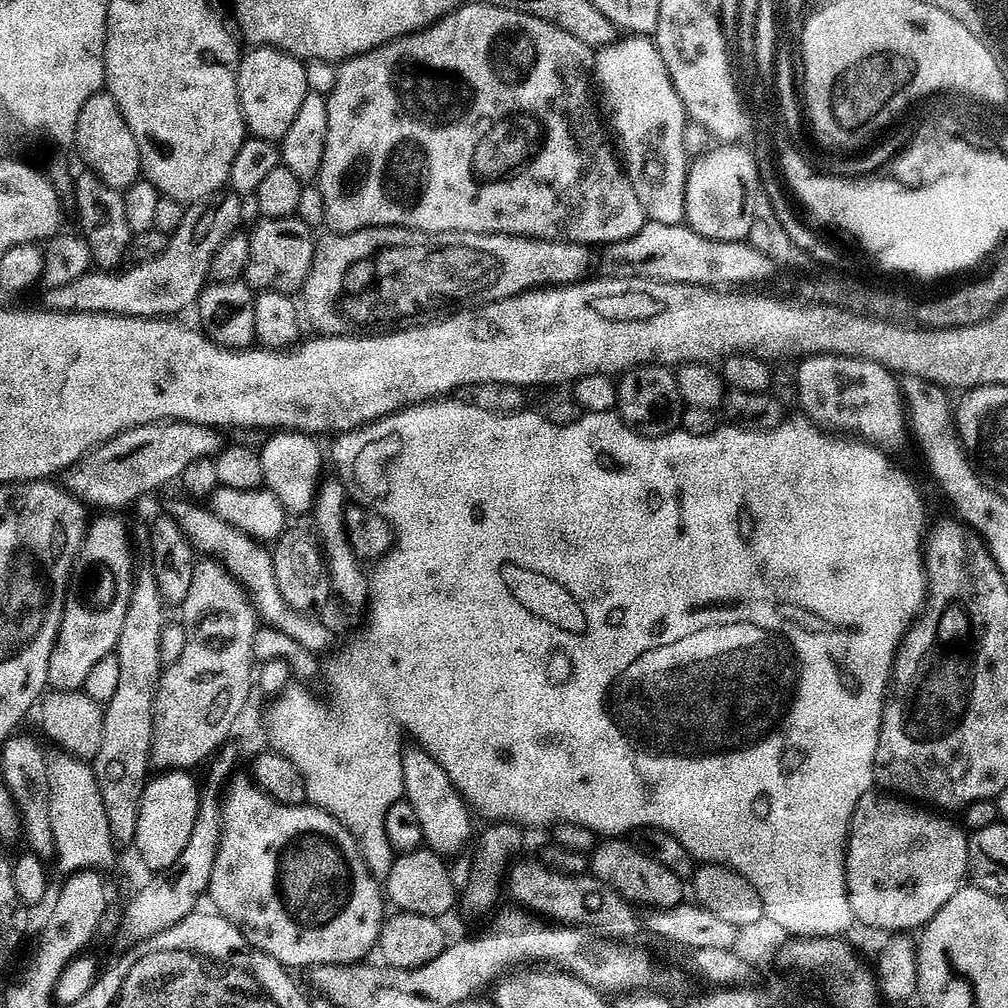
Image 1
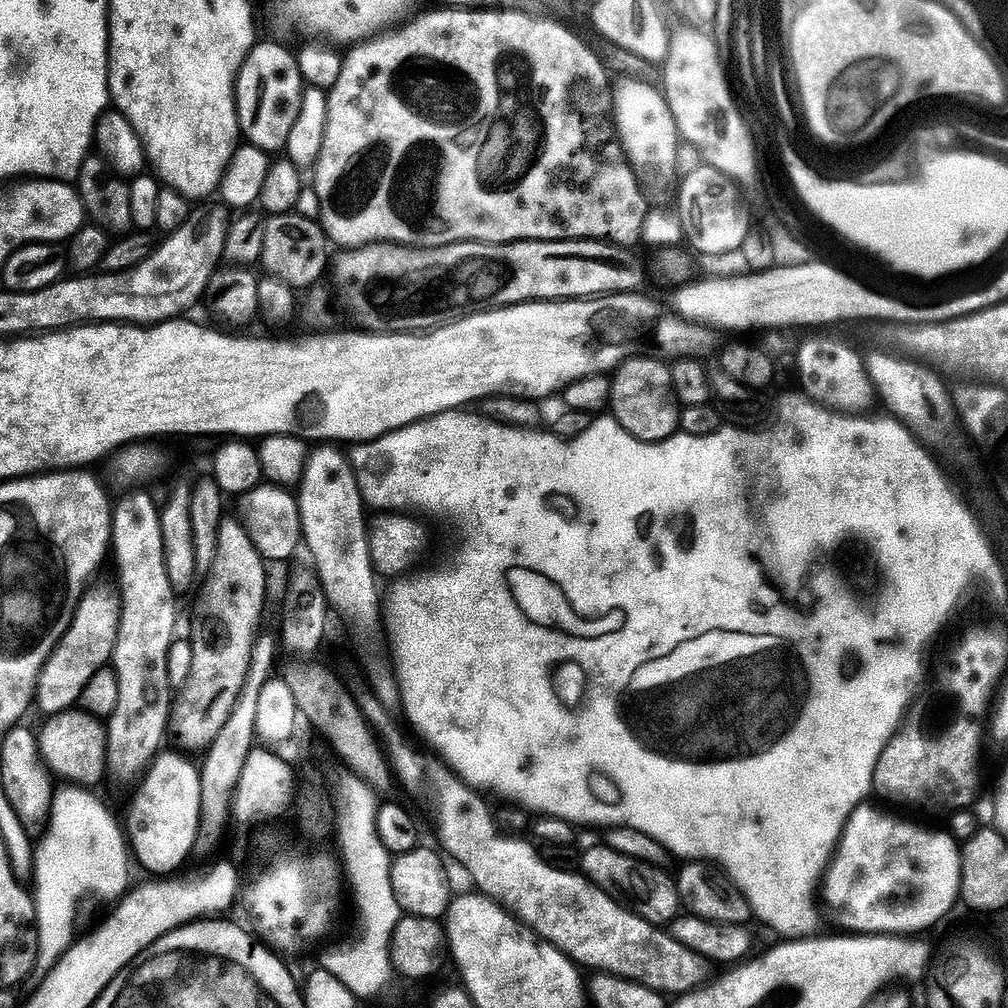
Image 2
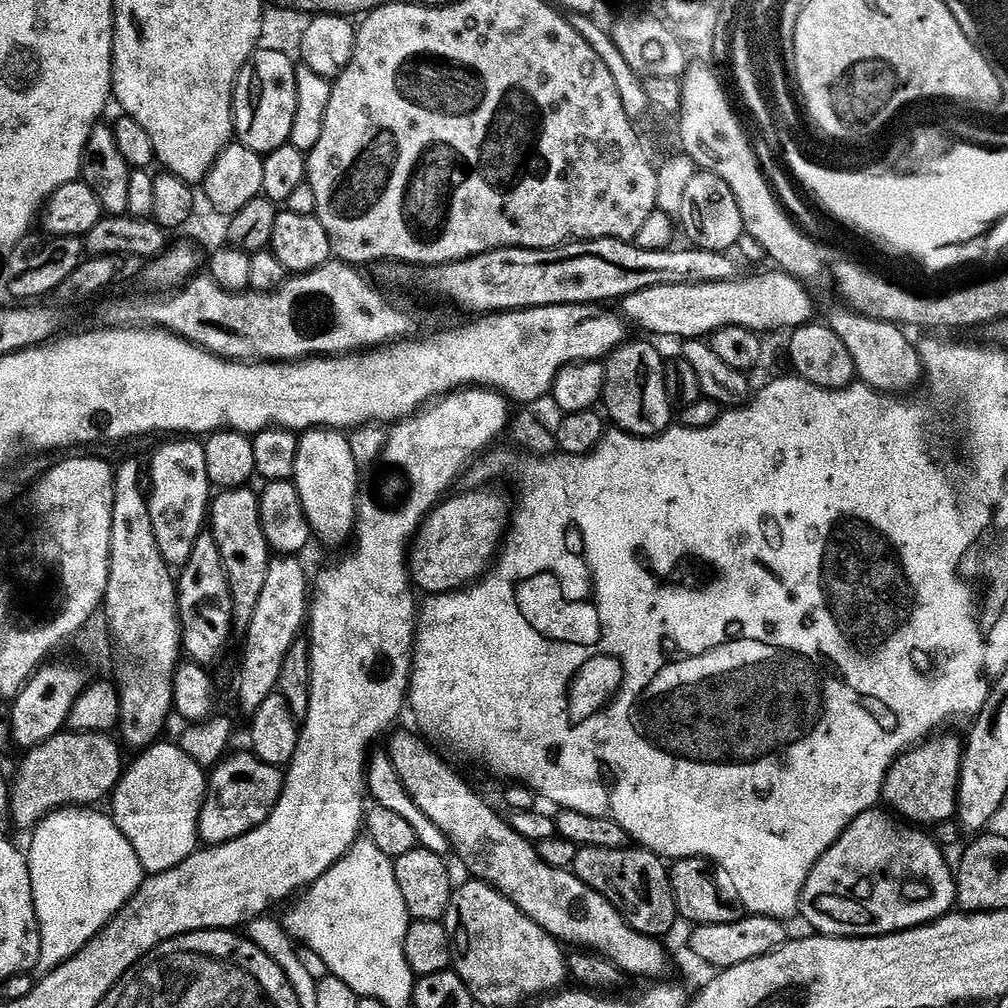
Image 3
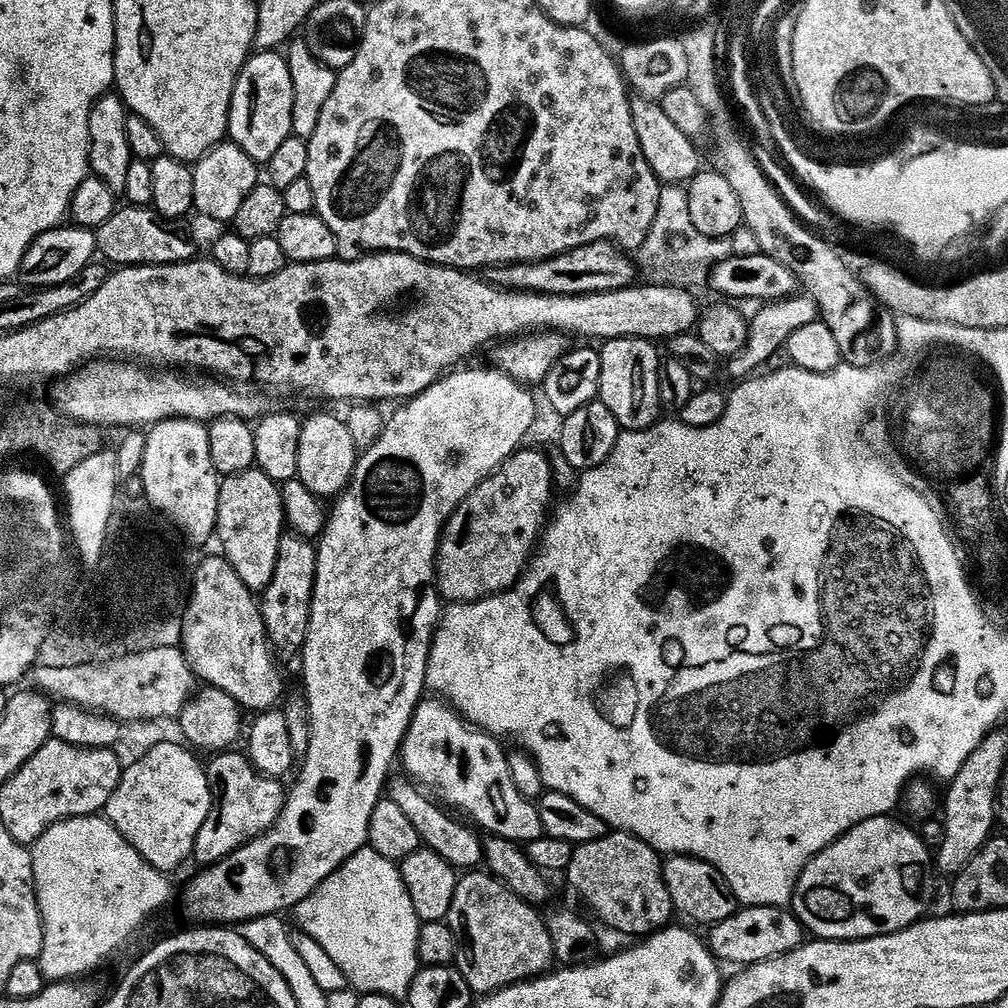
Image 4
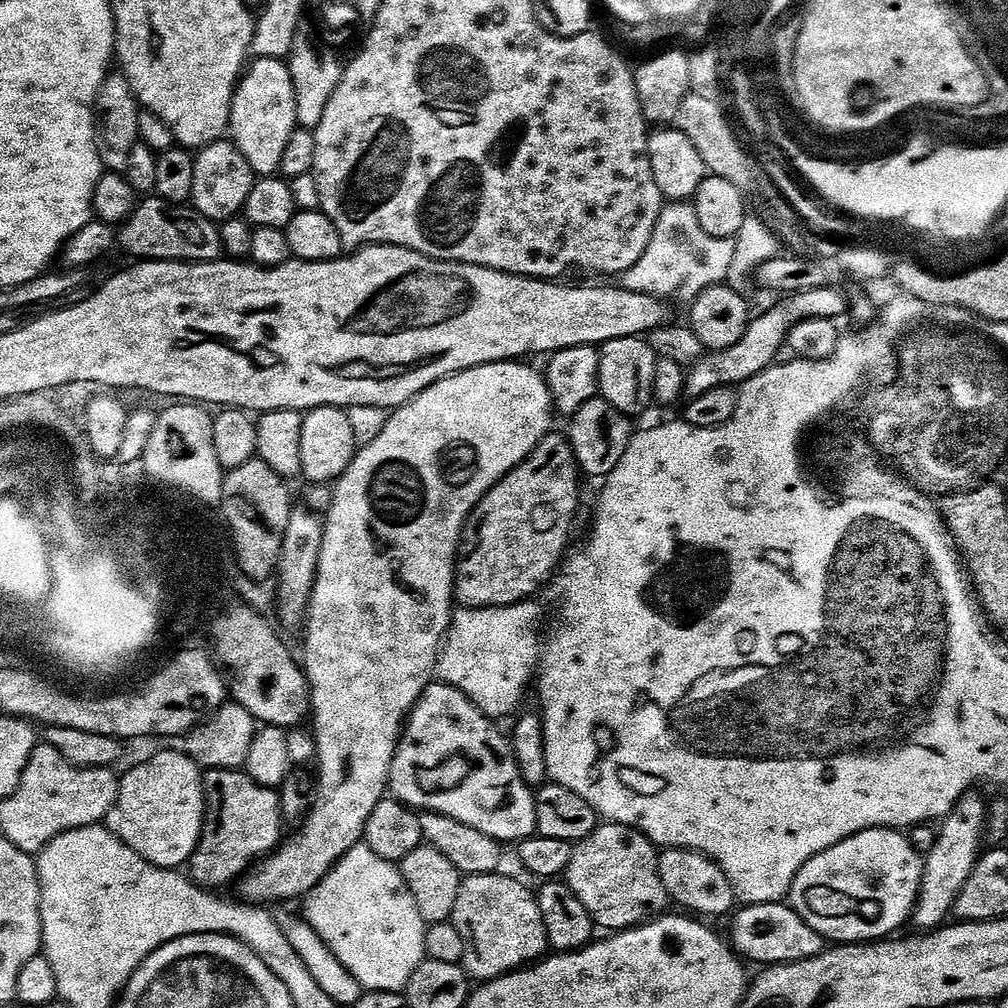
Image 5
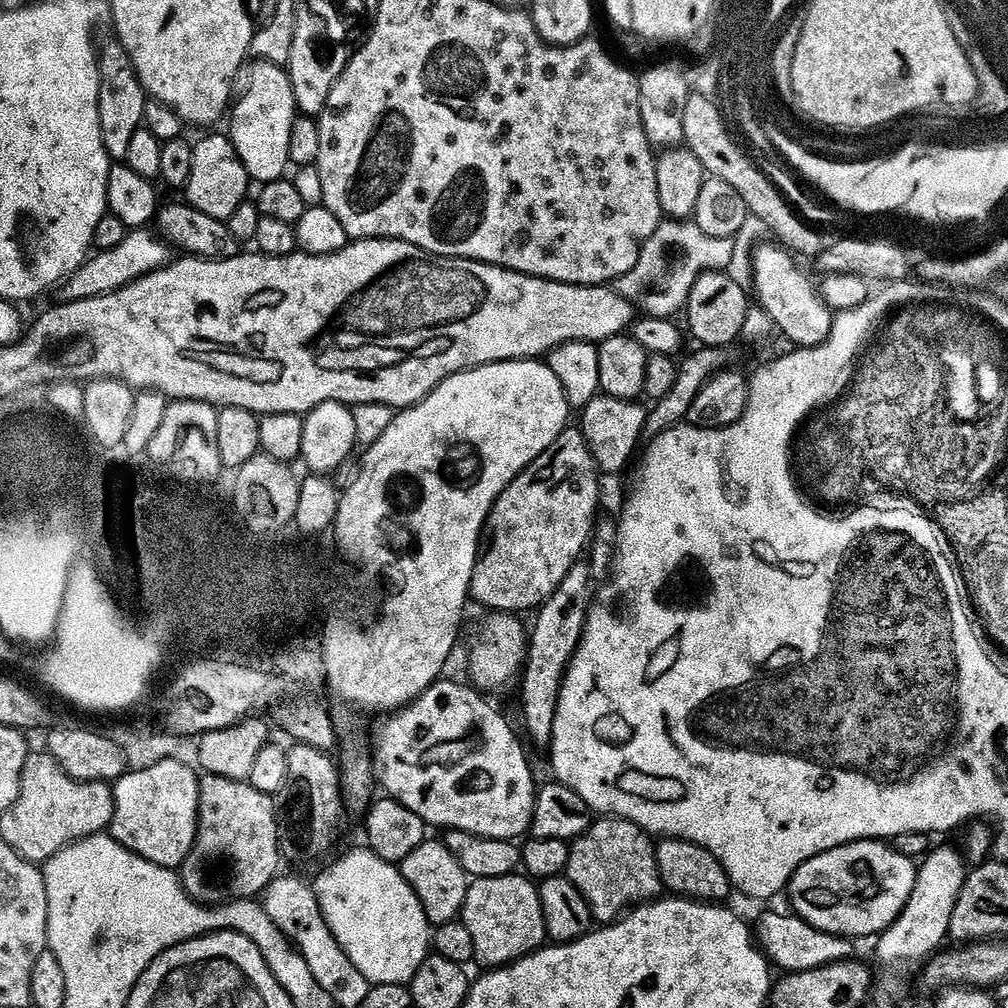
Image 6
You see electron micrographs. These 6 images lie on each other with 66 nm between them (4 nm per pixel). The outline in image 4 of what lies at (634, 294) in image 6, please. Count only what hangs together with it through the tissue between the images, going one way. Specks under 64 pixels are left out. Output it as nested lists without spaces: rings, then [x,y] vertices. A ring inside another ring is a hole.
[[[683,185],[661,187],[658,214],[640,252],[658,270],[690,270],[698,266],[710,268],[733,255],[731,239],[708,237],[695,226],[690,215],[688,192]]]

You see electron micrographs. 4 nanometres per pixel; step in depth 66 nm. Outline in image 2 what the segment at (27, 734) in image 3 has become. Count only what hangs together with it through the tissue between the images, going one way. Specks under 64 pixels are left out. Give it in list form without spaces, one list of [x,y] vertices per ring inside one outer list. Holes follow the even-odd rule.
[[[115,599],[80,600],[64,637],[61,635],[57,639],[56,647],[52,649],[44,669],[40,671],[34,704],[36,708],[40,707],[44,711],[45,717],[57,716],[60,712],[67,712],[80,704],[80,696],[86,690],[86,686],[90,686],[90,678],[94,678],[98,670],[109,667],[119,624],[120,611]]]

